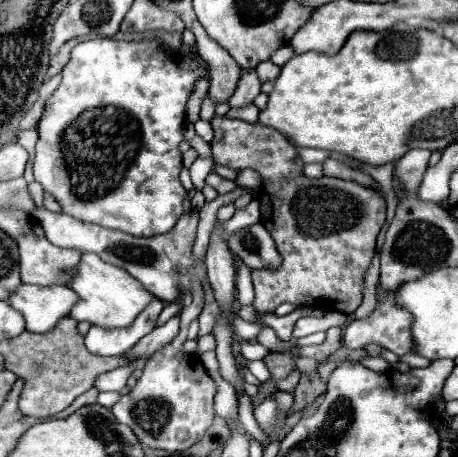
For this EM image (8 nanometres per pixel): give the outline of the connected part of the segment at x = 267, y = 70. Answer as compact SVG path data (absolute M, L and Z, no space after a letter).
M266 60L264 64L258 66L258 72L260 72L260 80L262 80L262 82L276 80L278 74L280 74L280 66L276 66L276 64L272 64L270 60Z

